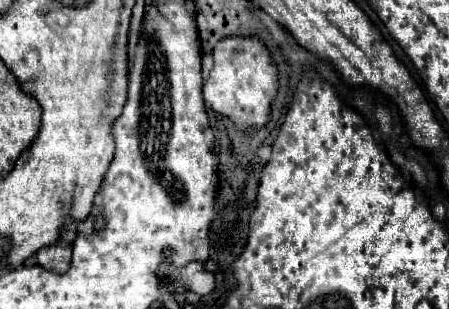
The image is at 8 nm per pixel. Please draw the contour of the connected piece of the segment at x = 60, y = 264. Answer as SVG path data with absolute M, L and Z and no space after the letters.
M60 243L42 247L42 249L36 253L36 261L38 261L44 269L54 271L54 273L66 273L68 267L70 267L70 259L72 259L72 249L70 249L70 247L62 247Z

